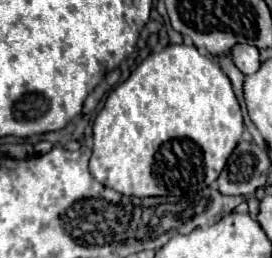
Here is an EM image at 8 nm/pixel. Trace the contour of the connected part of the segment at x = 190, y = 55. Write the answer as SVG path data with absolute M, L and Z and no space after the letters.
M169 44L159 52L153 52L136 66L131 72L131 76L121 82L115 90L111 90L111 94L105 100L105 106L101 108L101 112L97 114L95 122L93 122L93 148L91 148L91 160L89 160L89 170L93 174L93 178L97 182L101 182L107 188L117 190L123 196L181 196L181 194L195 194L203 188L207 188L211 182L217 180L217 176L221 174L229 154L233 152L233 148L237 146L237 142L241 140L241 132L243 132L243 116L241 116L241 108L239 102L233 94L231 82L229 78L223 74L223 70L219 68L219 64L215 60L211 60L209 56L199 54L199 50L194 45L185 44Z

